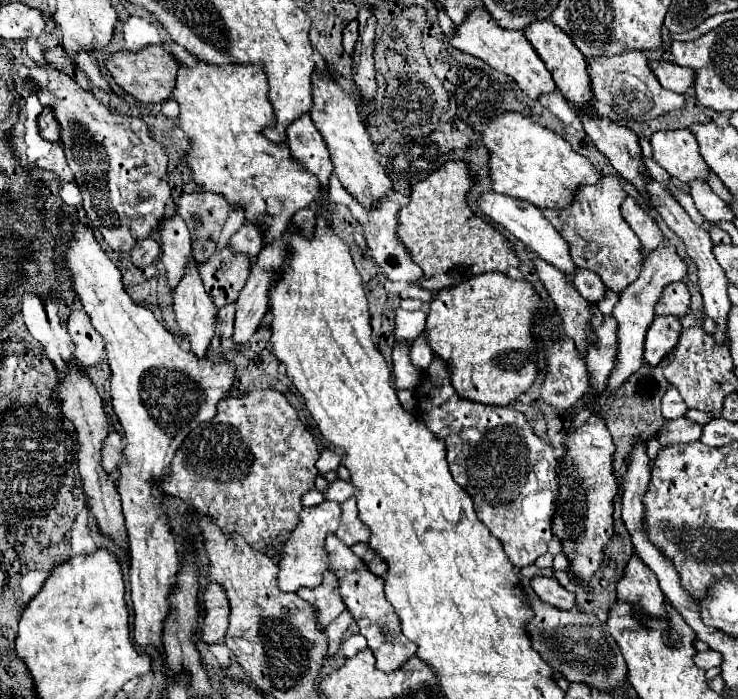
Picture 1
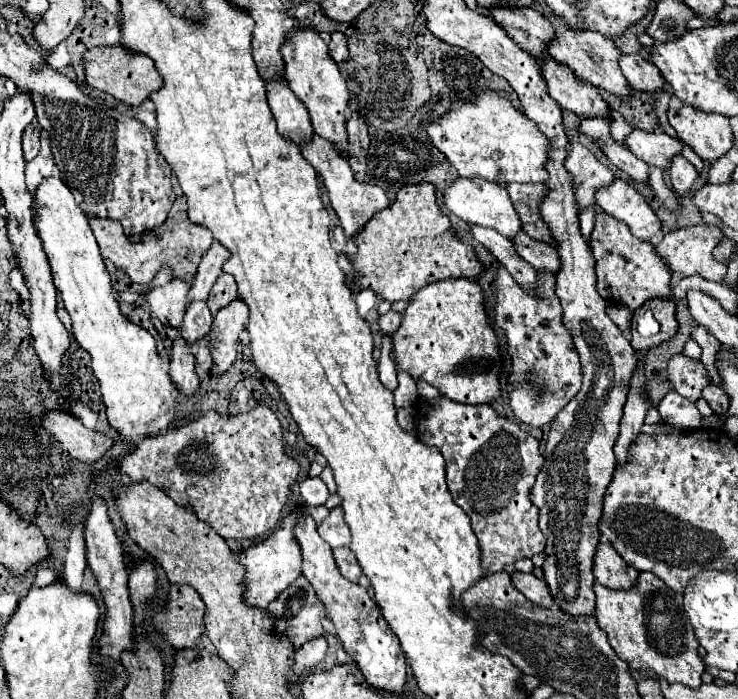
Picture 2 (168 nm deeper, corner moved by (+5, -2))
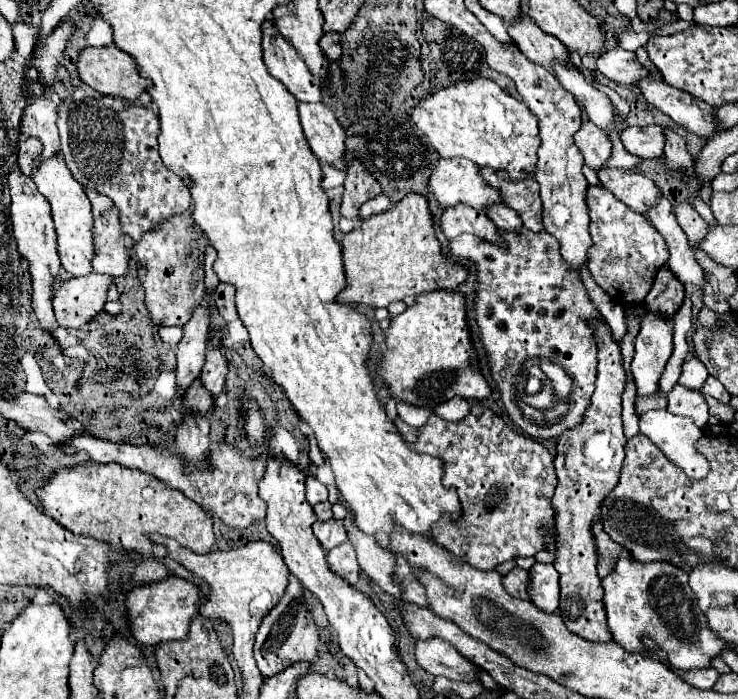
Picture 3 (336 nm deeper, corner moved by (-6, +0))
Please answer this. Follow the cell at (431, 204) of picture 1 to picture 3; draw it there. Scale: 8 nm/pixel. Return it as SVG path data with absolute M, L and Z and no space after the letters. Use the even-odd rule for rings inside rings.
M405 195L395 207L363 219L361 225L343 239L347 287L339 293L337 301L387 308L407 296L459 287L467 279L469 269L441 253L433 227L435 221L425 195Z

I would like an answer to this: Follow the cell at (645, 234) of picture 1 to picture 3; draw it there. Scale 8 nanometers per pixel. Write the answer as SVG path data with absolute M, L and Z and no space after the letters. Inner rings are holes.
M601 169L597 171L601 185L611 191L621 203L637 213L647 213L659 199L659 187L637 171L623 171L623 169Z

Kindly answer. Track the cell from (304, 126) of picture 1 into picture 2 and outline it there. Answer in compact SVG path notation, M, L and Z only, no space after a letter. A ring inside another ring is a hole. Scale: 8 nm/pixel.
M276 77L272 81L266 81L268 91L268 103L274 113L274 119L278 121L278 129L284 137L290 137L296 145L300 141L312 139L312 123L308 109L302 101L294 95L288 81L284 77Z

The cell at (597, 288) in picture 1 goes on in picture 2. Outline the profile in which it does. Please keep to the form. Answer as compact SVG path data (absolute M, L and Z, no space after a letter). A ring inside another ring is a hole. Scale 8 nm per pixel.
M520 231L514 239L512 239L514 247L516 247L516 253L528 261L534 269L540 269L540 271L550 271L550 273L556 273L558 263L560 259L556 257L556 249L552 249L548 243L544 241L532 241L532 237L528 237L524 231Z

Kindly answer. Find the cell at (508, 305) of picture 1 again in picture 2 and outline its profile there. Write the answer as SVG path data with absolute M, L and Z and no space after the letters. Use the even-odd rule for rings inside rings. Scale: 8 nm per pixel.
M446 279L436 281L432 285L422 287L418 293L410 297L410 305L402 313L400 327L392 333L392 351L396 371L406 371L414 381L424 379L428 385L436 387L444 397L460 403L480 405L492 403L500 391L500 371L502 371L502 355L498 349L498 339L488 323L488 315L484 311L482 289L478 283L470 279Z

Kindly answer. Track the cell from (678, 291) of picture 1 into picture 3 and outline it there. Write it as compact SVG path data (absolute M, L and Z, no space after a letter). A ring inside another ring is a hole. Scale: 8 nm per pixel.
M589 185L587 205L591 217L593 247L589 249L589 271L595 283L607 291L619 305L637 307L653 287L659 267L667 265L669 251L663 235L649 223L645 215L631 211L611 191Z

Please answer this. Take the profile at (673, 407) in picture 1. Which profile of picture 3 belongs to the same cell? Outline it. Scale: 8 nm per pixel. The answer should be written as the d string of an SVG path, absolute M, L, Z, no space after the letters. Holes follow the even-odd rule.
M675 385L673 391L667 395L667 411L683 417L691 417L699 429L709 425L709 407L703 395L695 389L687 389L683 385Z

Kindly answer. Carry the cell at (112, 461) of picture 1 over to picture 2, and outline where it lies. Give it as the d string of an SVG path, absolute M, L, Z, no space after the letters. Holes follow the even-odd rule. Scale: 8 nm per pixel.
M66 409L46 411L42 417L42 429L52 435L64 451L84 463L98 461L112 447L110 437L94 429L86 429L82 421Z

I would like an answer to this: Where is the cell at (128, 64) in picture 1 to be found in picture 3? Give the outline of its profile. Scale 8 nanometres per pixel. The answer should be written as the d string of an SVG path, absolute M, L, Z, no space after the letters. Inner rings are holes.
M109 45L109 47L85 47L79 53L77 67L79 67L81 81L87 83L89 87L93 87L99 93L105 93L105 95L137 101L139 95L143 91L147 91L147 87L151 87L149 79L139 75L139 69L135 67L135 61L131 59L131 55L127 55L125 51L119 51L119 47L115 47L115 45Z

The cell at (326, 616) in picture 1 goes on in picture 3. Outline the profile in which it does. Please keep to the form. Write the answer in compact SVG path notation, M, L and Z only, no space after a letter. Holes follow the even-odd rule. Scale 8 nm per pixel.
M291 577L285 597L271 609L271 613L263 619L257 631L255 661L257 661L257 667L261 669L261 675L271 677L297 661L315 663L317 659L319 659L319 629L307 607L305 587L301 585L299 579Z

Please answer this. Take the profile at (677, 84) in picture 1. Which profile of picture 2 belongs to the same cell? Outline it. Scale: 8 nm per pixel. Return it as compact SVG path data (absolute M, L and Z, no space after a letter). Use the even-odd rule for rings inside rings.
M620 55L618 65L628 81L628 85L636 91L652 93L656 89L662 89L664 83L660 81L660 71L640 55Z

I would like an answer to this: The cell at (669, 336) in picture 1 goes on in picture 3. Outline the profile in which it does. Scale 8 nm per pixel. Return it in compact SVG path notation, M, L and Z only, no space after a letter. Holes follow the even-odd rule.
M661 267L655 277L653 289L645 299L645 313L657 313L671 319L679 311L683 297L685 297L683 283L675 279L669 267Z

